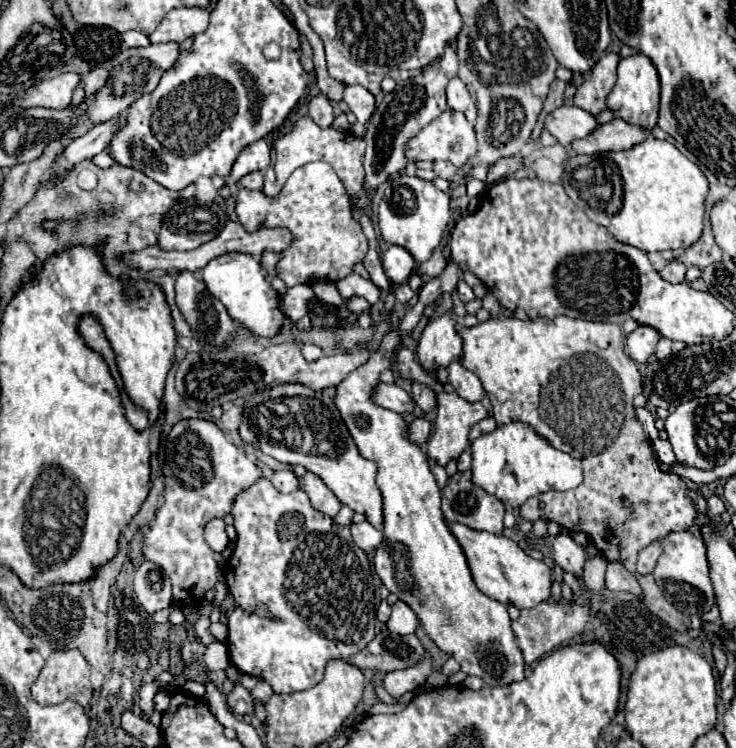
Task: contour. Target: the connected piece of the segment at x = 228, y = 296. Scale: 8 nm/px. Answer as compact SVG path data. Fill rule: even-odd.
M225 254L215 258L203 268L203 280L213 296L221 300L229 316L241 324L241 328L261 338L273 338L285 324L285 316L279 310L279 294L265 280L261 264L249 254Z

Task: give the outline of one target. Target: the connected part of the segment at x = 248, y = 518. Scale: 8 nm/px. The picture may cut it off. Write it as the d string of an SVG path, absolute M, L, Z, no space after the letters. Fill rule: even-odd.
M259 478L251 488L247 488L245 492L241 492L233 504L231 514L235 516L235 530L237 530L237 542L235 542L235 550L233 556L227 562L227 572L229 576L225 576L227 580L227 588L233 594L237 608L231 612L229 616L229 638L227 638L227 648L229 648L229 658L231 662L243 672L243 674L251 674L255 678L263 678L265 682L271 684L273 692L277 694L291 694L291 692L299 692L299 690L309 690L313 686L317 686L321 682L321 676L325 672L325 664L329 660L345 660L357 652L361 652L361 648L365 648L375 632L375 604L373 604L373 576L371 576L371 568L369 568L369 560L367 554L353 542L351 532L347 526L339 526L335 524L333 518L317 512L307 494L297 488L291 494L281 494L279 490L273 488L273 484L267 478Z

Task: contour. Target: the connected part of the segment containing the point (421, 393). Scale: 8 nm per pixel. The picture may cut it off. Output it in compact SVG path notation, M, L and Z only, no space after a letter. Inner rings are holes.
M413 384L413 386L411 386L411 392L413 392L415 404L417 404L425 414L431 412L431 410L437 406L437 400L435 400L433 390L429 390L427 386L423 386L423 384Z

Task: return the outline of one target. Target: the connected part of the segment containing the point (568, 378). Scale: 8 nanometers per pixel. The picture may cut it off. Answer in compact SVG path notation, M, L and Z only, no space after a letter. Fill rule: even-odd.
M557 316L555 320L537 318L527 322L517 318L499 318L481 322L473 328L463 328L459 334L463 338L461 364L479 376L491 400L495 422L509 424L509 420L521 420L523 424L529 424L533 432L545 436L545 440L549 440L553 448L577 456L583 464L585 480L579 488L549 491L533 496L521 506L519 514L529 522L549 520L557 522L569 532L585 532L607 562L623 564L625 570L637 578L643 590L639 600L641 604L645 604L645 608L649 608L649 612L665 620L669 628L677 632L687 632L689 626L685 624L683 614L665 600L663 592L653 580L653 574L641 576L635 570L637 552L643 546L665 536L665 532L689 530L695 524L699 512L695 502L689 498L685 480L659 468L659 460L657 454L653 454L649 434L635 418L633 398L635 394L641 394L641 374L635 362L623 352L625 338L621 336L621 328L617 324L585 322L567 316Z

